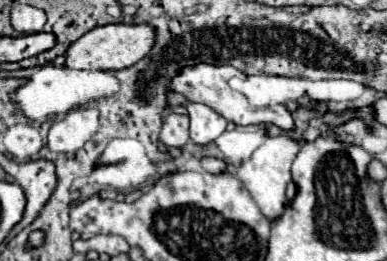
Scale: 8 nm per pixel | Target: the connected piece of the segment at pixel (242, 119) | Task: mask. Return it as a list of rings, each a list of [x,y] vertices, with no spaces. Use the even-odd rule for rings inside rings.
[[[193,65],[191,69],[183,69],[181,75],[177,75],[171,81],[171,89],[185,95],[191,103],[203,103],[209,105],[211,109],[215,109],[219,115],[223,115],[229,123],[235,125],[261,125],[261,123],[271,123],[277,125],[283,131],[291,131],[295,129],[295,121],[291,117],[291,113],[283,107],[283,105],[269,105],[269,107],[253,107],[249,105],[247,97],[241,95],[239,91],[233,91],[229,87],[229,79],[241,75],[237,69],[233,67],[219,67],[219,65]]]

